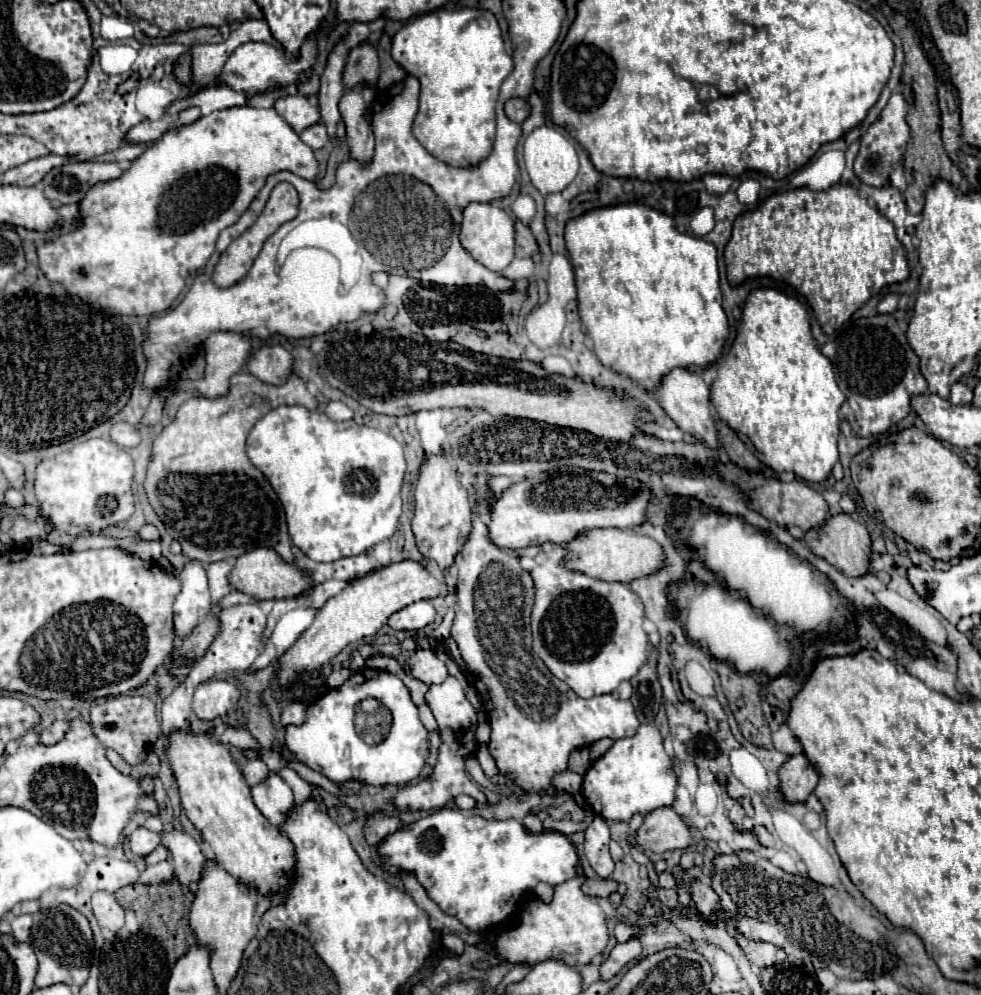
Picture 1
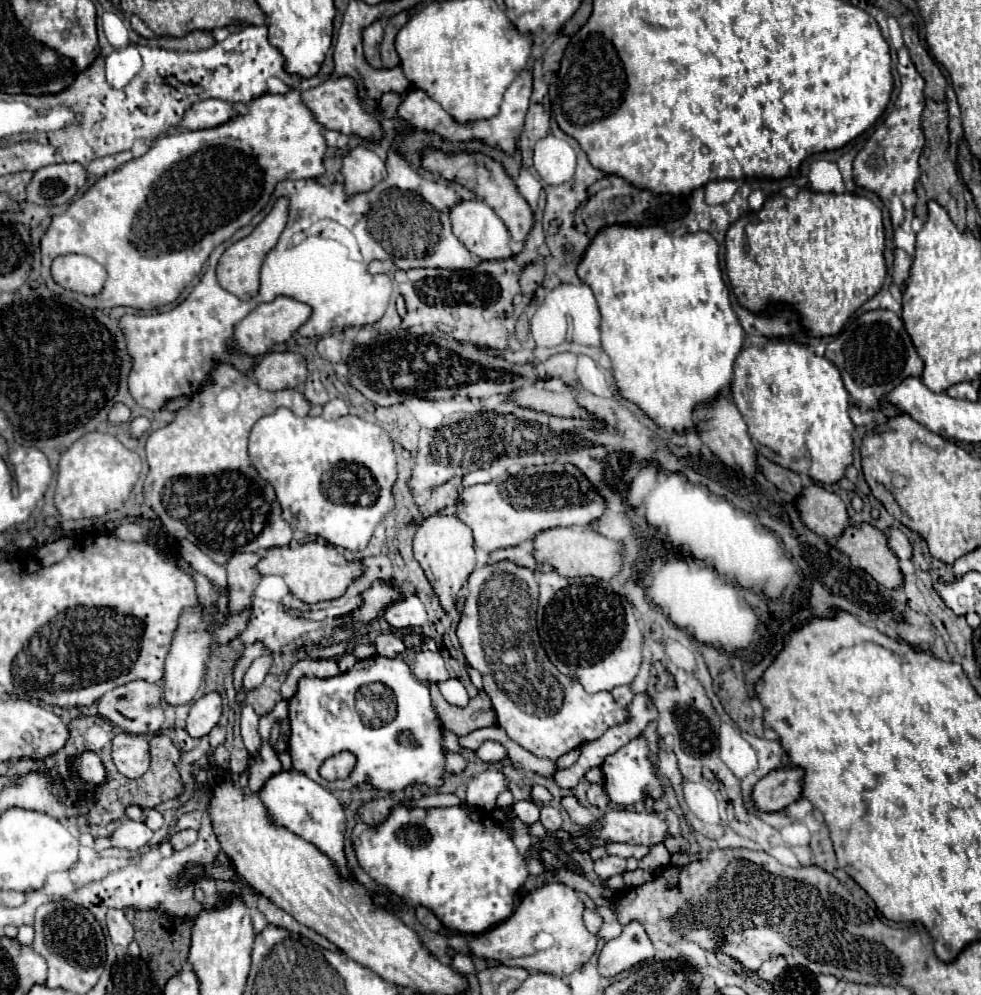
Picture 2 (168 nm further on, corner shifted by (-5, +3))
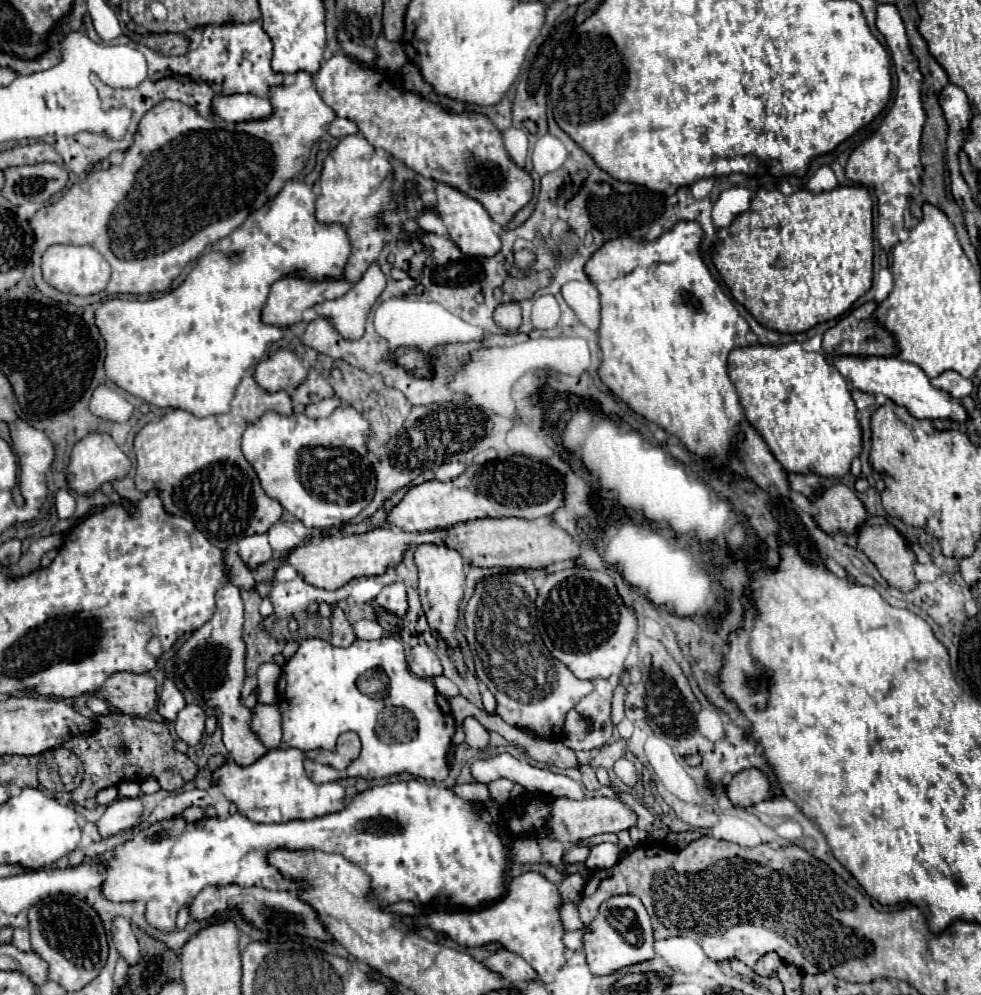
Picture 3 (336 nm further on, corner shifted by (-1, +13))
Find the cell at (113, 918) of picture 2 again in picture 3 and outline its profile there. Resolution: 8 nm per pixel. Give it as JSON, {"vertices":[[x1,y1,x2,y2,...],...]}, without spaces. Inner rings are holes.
{"vertices":[[115,918,111,934,113,934,113,942,115,942,119,954,129,964,135,964,139,960,139,944,137,944,137,938,135,938,127,918]]}

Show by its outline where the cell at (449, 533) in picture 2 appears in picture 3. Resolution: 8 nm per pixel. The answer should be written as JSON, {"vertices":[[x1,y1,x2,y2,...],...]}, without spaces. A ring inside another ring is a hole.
{"vertices":[[423,544,423,546,415,546,415,564,419,568,419,594,429,626,437,630,451,646,457,646,457,640,453,638,453,630,457,624,459,602,463,598,463,586,465,586,461,554,457,550,451,550,449,546]]}

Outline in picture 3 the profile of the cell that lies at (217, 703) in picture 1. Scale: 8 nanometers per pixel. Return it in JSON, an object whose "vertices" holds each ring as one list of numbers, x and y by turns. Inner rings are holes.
{"vertices":[[187,704,181,712,179,712,179,722,175,720,175,730,179,734,179,738,183,742,187,742,189,746,195,746,201,742,203,738,203,730,205,730,205,710,199,704]]}

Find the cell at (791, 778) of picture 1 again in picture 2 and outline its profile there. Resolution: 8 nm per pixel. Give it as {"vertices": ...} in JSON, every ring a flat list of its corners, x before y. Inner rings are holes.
{"vertices":[[773,770,753,786,753,802,759,812,779,812,799,800,803,792,803,770]]}

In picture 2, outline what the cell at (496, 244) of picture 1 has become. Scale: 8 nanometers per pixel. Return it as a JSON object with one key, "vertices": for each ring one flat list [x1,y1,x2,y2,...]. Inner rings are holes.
{"vertices":[[461,200,459,204,455,204,449,212,451,218,451,226,453,226,453,234,463,242,463,246,479,256,481,260,503,260,503,258,511,258,511,250,509,250,509,232,505,228,505,224,501,222,501,218,493,212,491,206,487,206,483,200]]}

